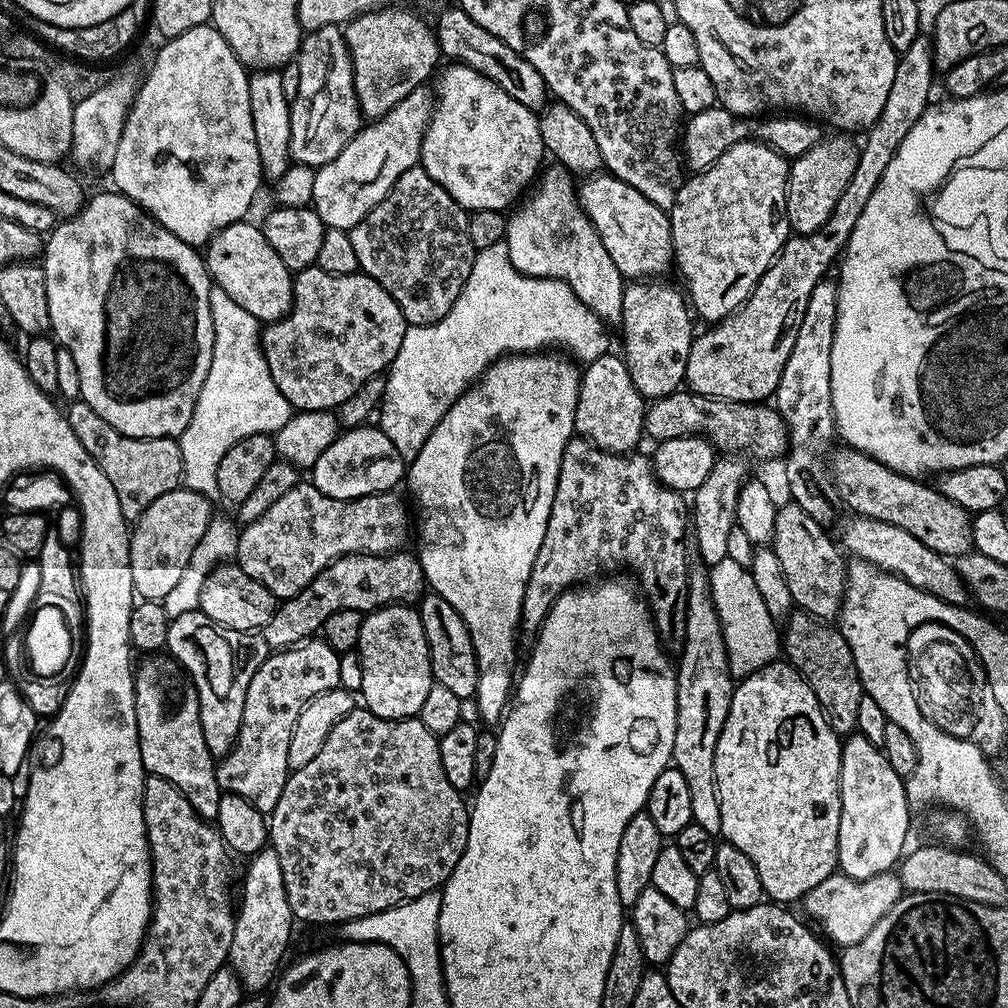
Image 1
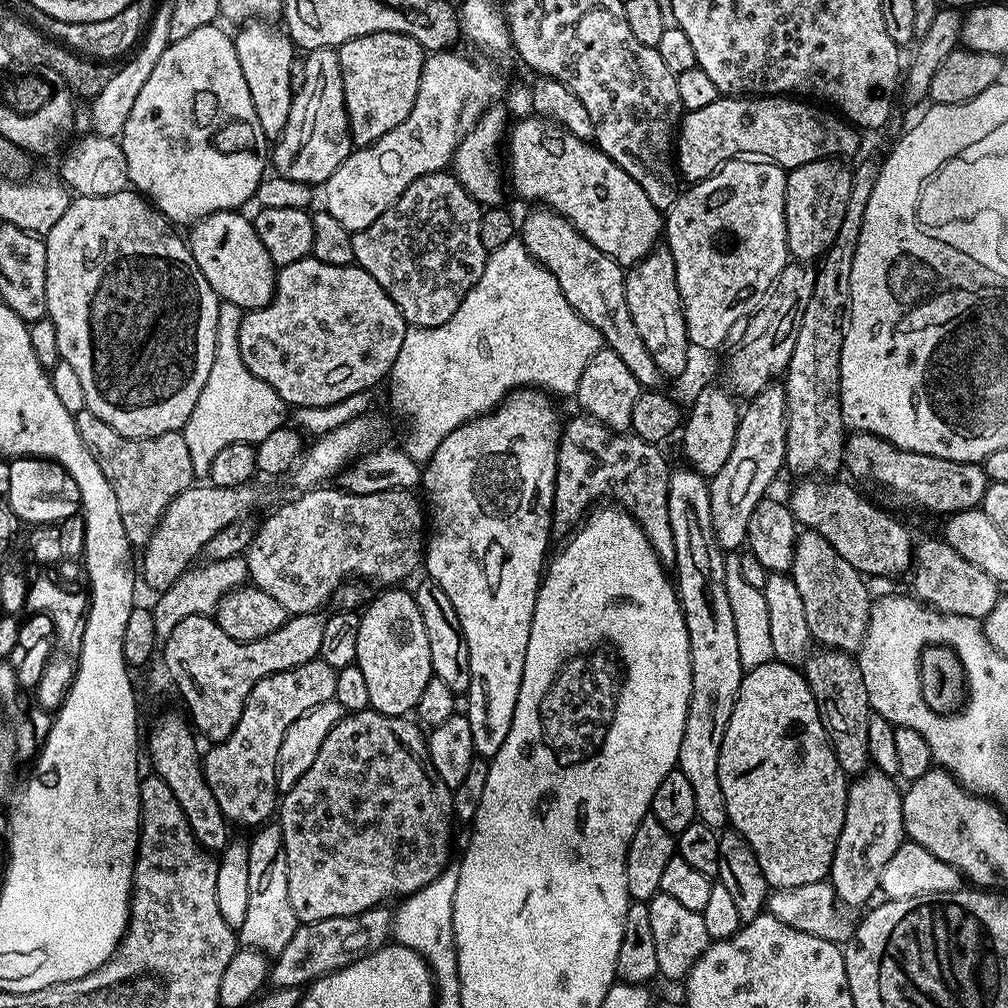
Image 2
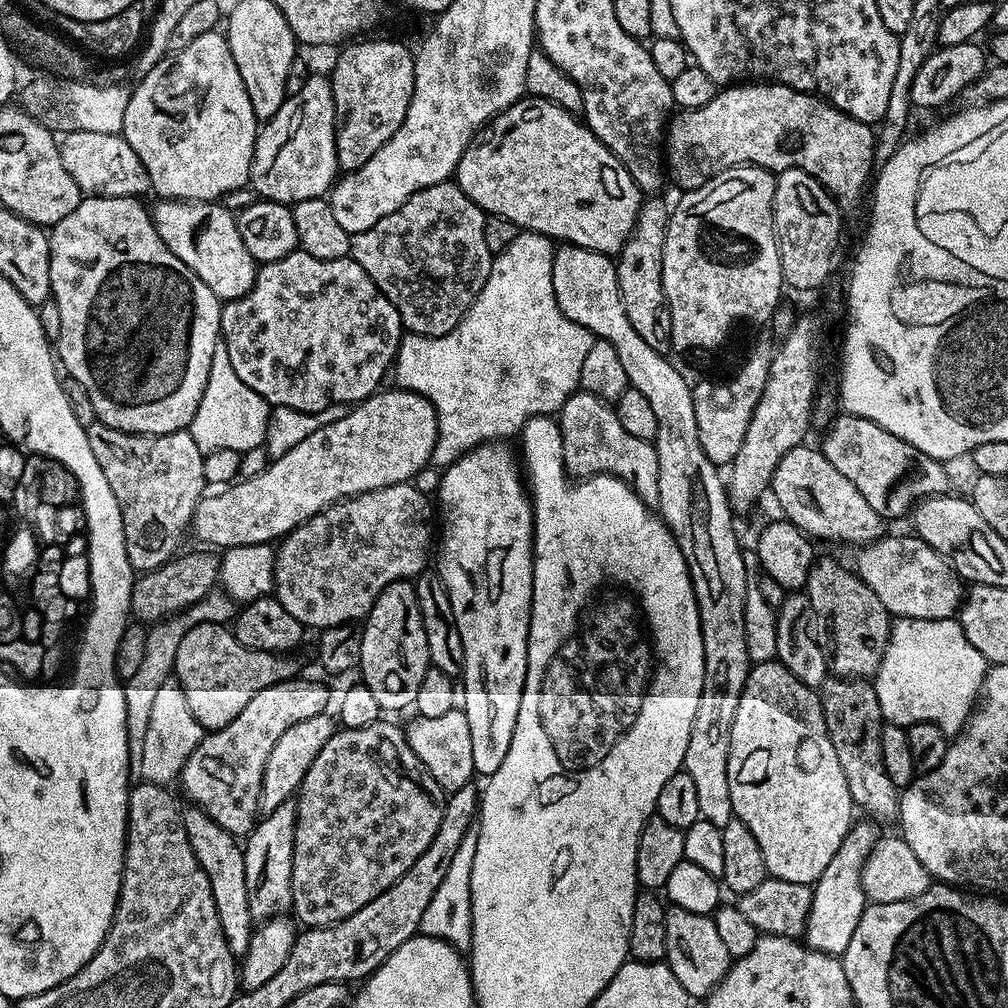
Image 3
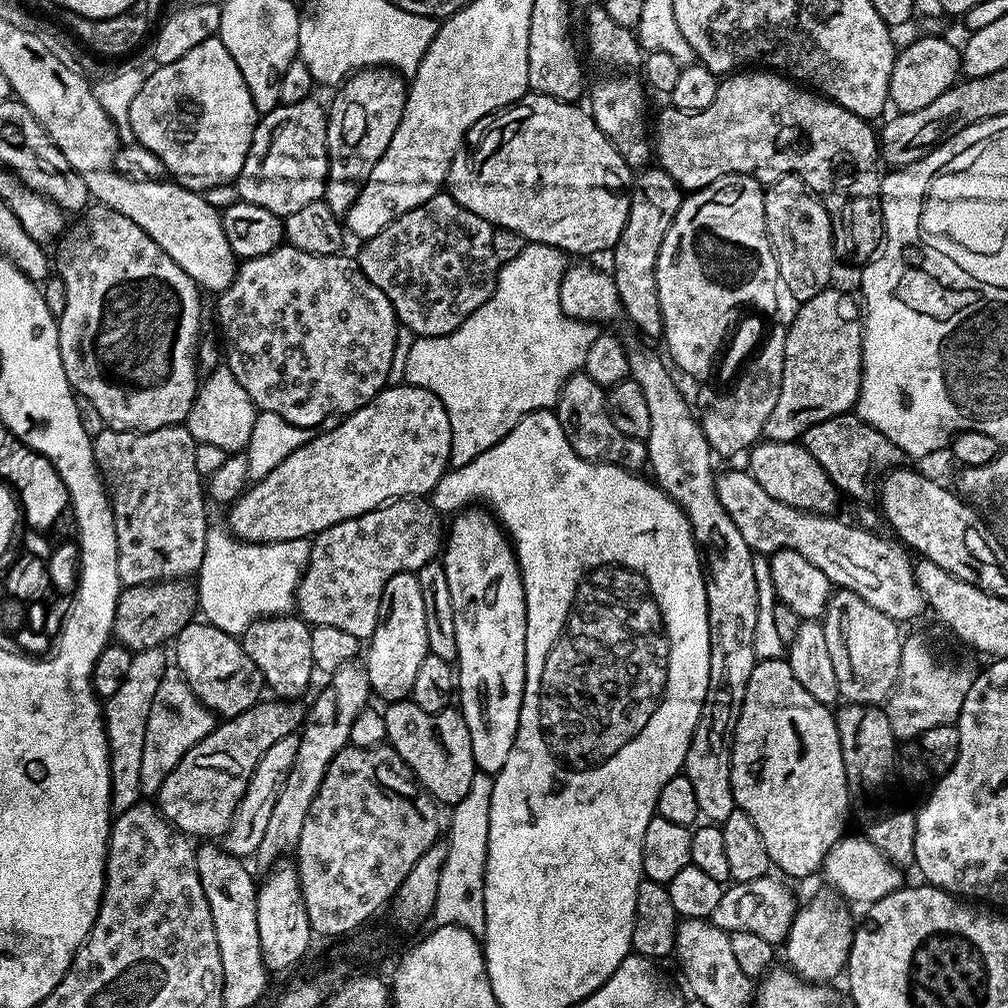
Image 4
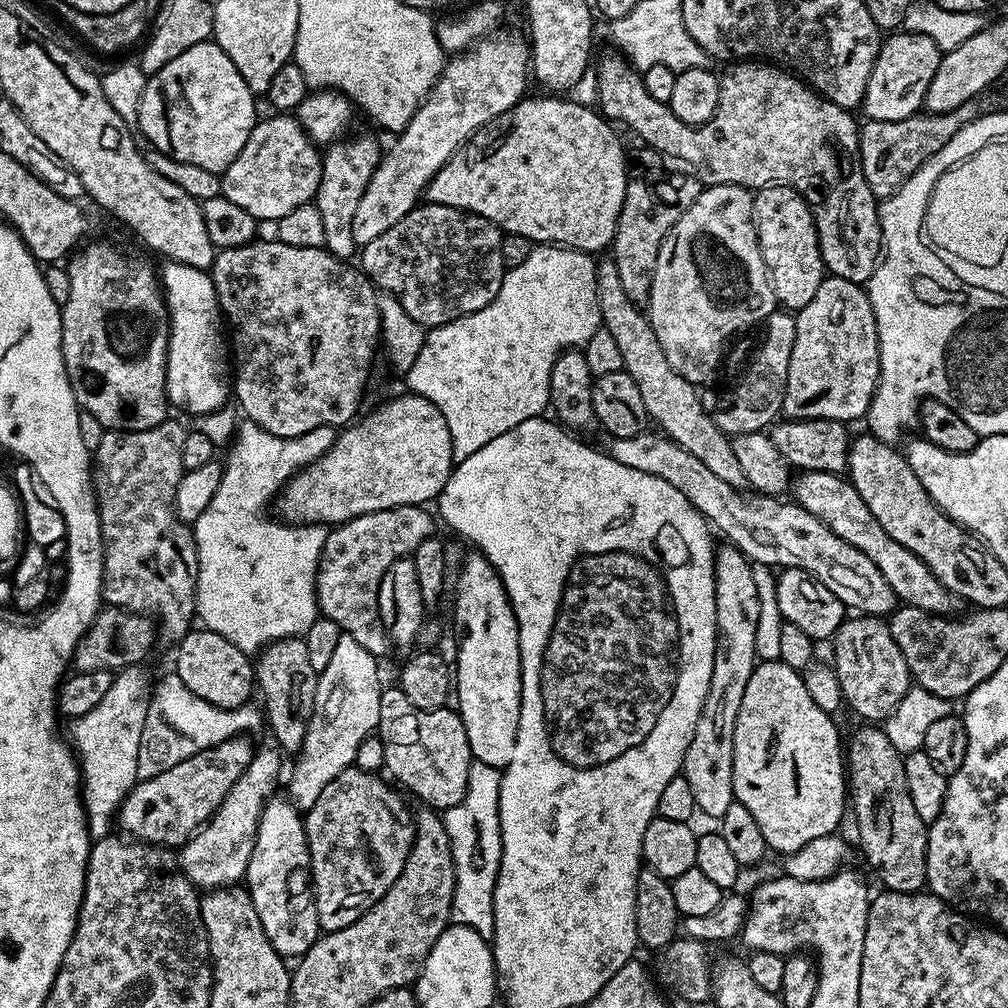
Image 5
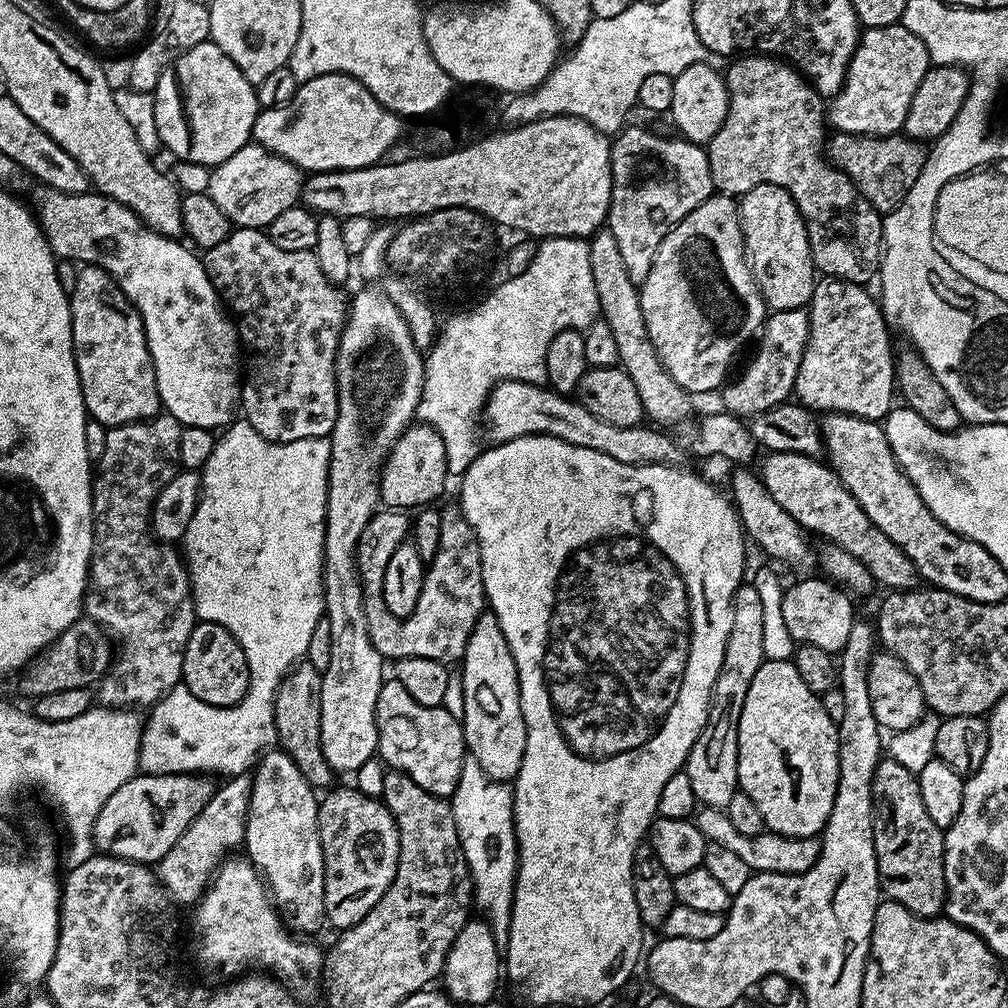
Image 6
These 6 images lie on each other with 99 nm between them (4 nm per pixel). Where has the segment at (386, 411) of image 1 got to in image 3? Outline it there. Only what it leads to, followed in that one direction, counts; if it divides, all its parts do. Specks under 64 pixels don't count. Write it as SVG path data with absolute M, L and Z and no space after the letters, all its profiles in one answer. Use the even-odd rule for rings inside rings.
M521 230L518 238L514 238L514 242L510 242L510 246L506 246L506 250L495 253L492 261L492 269L482 286L482 290L478 294L478 298L470 306L467 314L458 322L458 326L454 326L454 330L450 330L444 336L417 336L415 334L408 334L401 339L400 349L396 351L396 359L394 361L394 376L396 372L396 380L400 383L397 385L403 391L413 392L430 401L434 406L436 417L438 418L438 434L440 437L436 439L434 454L430 461L431 467L437 470L449 468L454 461L462 458L470 450L474 450L479 444L500 442L505 438L515 437L530 418L534 418L535 416L552 416L559 413L560 407L580 388L582 362L586 362L586 354L590 354L590 346L594 346L596 337L592 335L590 330L578 326L578 322L574 322L570 318L566 318L566 314L562 314L562 310L558 306L556 295L554 294L554 278L552 277L553 251L553 241L549 240L548 237L537 232Z

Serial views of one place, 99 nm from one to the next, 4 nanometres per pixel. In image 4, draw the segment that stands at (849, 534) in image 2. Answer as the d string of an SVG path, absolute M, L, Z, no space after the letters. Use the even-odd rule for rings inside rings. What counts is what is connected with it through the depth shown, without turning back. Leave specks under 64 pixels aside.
M767 438L761 439L752 445L747 453L747 471L770 494L770 498L778 498L778 502L786 502L786 506L794 506L803 512L815 512L818 516L827 516L835 513L836 496L838 489L836 484L818 466L814 454L804 448L800 442L774 442Z

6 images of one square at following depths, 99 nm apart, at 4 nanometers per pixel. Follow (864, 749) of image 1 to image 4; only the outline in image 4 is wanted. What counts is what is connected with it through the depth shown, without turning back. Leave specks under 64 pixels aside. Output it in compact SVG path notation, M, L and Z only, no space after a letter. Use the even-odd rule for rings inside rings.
M831 891L828 892L818 893L805 908L803 905L797 911L782 945L783 963L800 979L814 984L832 982L828 980L845 971L852 945L853 921L848 921L847 914L840 909L841 901Z

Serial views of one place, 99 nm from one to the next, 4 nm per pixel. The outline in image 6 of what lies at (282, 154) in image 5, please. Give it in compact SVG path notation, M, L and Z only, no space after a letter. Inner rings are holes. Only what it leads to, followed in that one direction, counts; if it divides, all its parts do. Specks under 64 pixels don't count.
M249 142L238 154L230 154L226 162L211 169L207 193L233 225L264 230L282 210L297 207L301 183L302 172L295 164L267 152L260 144Z

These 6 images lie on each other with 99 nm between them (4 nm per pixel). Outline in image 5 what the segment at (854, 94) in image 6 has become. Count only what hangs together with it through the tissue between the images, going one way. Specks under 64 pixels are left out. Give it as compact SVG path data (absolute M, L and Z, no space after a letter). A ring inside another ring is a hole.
M896 30L889 36L892 37L889 40L887 37L878 50L862 105L863 115L878 122L898 122L917 115L924 108L926 90L930 90L930 82L938 71L942 55L934 38L926 34Z

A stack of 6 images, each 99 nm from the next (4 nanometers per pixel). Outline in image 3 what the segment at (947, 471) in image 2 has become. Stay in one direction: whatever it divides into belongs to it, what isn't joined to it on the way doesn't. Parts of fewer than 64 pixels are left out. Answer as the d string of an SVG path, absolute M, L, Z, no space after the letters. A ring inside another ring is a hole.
M840 414L823 432L824 457L862 493L866 503L885 521L907 517L920 501L943 496L949 491L948 472L944 469L947 467L941 461L930 458L930 454L922 454L922 450L914 450L914 446L902 442L902 438L894 438L890 430L882 430L882 426L870 422L870 418Z

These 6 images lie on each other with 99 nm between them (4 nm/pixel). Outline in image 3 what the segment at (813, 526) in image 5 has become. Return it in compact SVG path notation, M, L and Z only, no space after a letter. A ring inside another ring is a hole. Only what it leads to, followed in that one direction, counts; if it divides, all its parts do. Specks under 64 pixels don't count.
M915 534L885 535L873 544L857 547L851 571L882 601L889 617L901 620L951 620L960 611L962 581L942 554Z

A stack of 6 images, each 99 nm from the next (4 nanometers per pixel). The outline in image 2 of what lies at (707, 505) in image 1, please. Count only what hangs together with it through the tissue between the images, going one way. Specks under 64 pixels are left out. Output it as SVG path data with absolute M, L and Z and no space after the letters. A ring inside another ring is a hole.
M772 382L751 397L747 404L748 409L740 412L730 457L718 474L709 479L711 520L715 538L725 552L737 551L745 545L748 522L754 508L769 493L768 488L775 482L780 468L782 472L785 467L788 407L783 387Z

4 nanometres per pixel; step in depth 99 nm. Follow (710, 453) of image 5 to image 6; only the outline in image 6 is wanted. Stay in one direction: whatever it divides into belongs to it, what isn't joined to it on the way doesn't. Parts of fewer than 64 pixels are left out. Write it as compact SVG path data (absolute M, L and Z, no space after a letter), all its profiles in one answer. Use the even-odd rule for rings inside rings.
M607 230L595 232L588 240L588 249L590 271L594 273L594 291L600 303L600 316L610 326L617 341L619 367L630 374L630 378L634 378L634 386L638 386L645 417L656 426L685 423L693 415L693 397L682 386L678 386L678 382L674 382L658 350L654 350L654 342L650 342L650 330L646 330L646 318L642 318L640 290L637 284L630 282L630 273L626 270L617 239ZM736 470L732 476L732 492L730 499L736 505L736 512L740 516L741 525L746 533L747 539L752 540L772 560L781 560L792 568L808 568L817 563L818 556L812 552L812 544L809 533L774 498L770 498L770 490L760 481L759 475L752 470Z

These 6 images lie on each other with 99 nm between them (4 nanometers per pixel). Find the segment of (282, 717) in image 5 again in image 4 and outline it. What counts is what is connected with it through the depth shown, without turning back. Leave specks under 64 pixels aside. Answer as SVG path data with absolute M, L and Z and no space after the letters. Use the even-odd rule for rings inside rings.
M285 614L282 616L263 616L261 620L255 620L242 637L242 647L246 650L246 654L250 658L250 662L254 662L254 666L258 666L260 677L264 679L267 691L273 697L283 698L286 700L296 700L308 688L308 683L314 677L314 669L312 659L310 658L310 634L312 628L305 624L296 614Z

